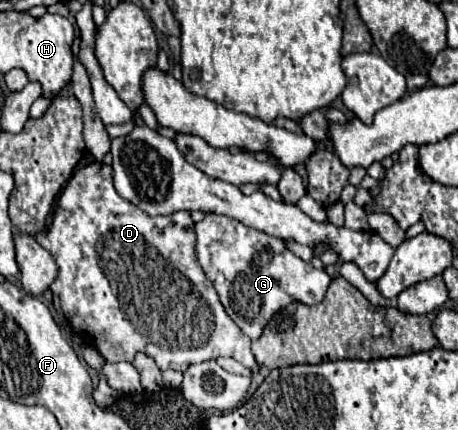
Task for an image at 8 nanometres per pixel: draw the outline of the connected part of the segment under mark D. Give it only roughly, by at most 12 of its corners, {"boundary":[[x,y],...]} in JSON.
{"boundary":[[111,165],[69,179],[33,237],[107,361],[227,355],[259,373],[195,255]]}

